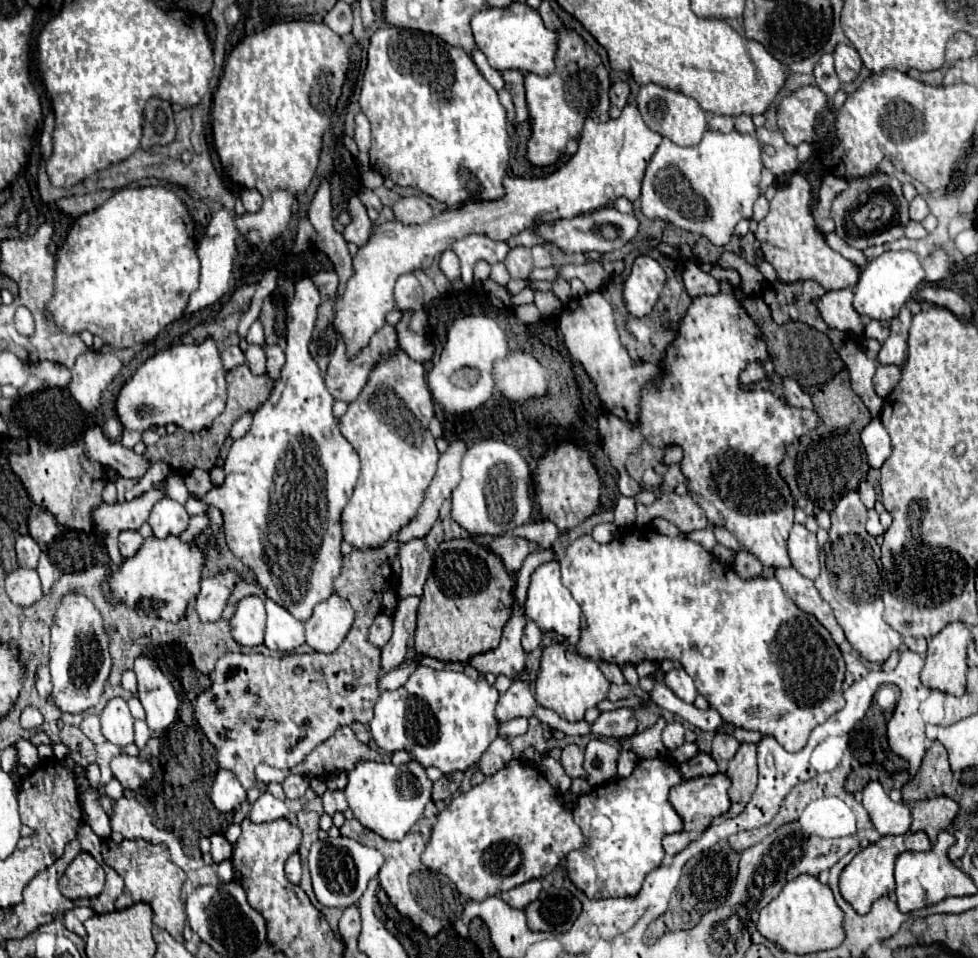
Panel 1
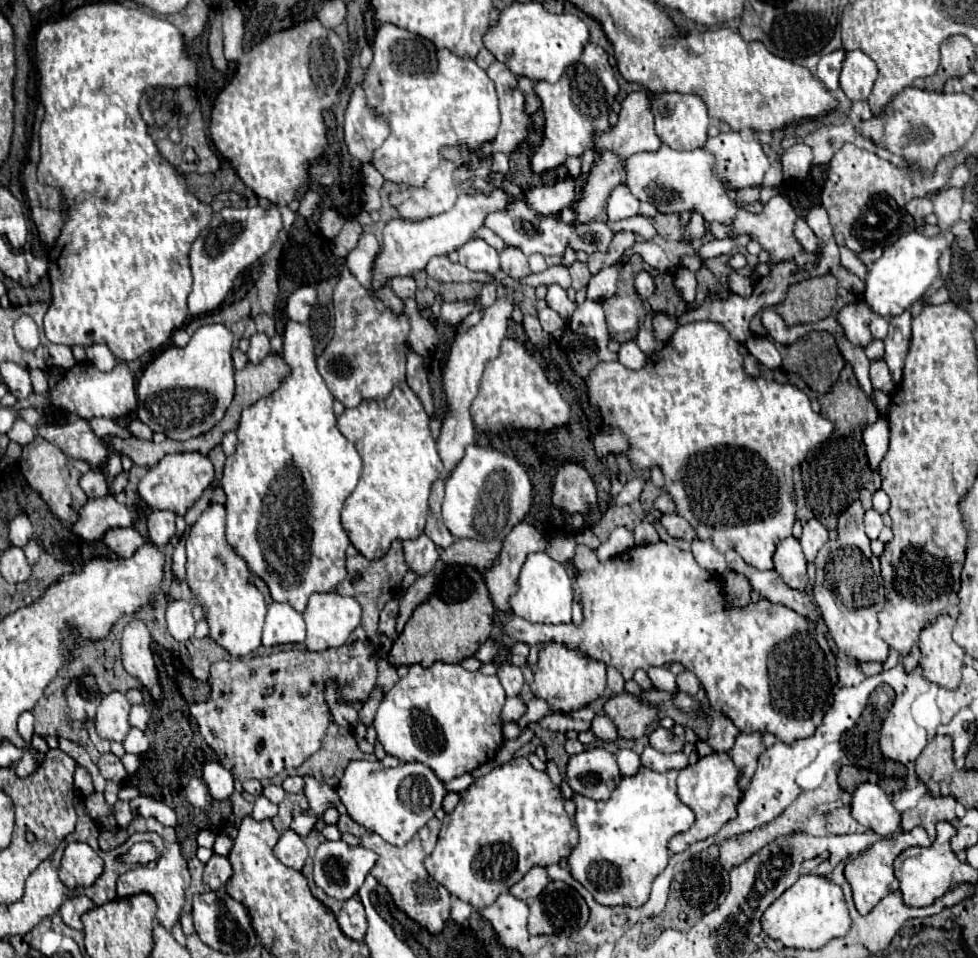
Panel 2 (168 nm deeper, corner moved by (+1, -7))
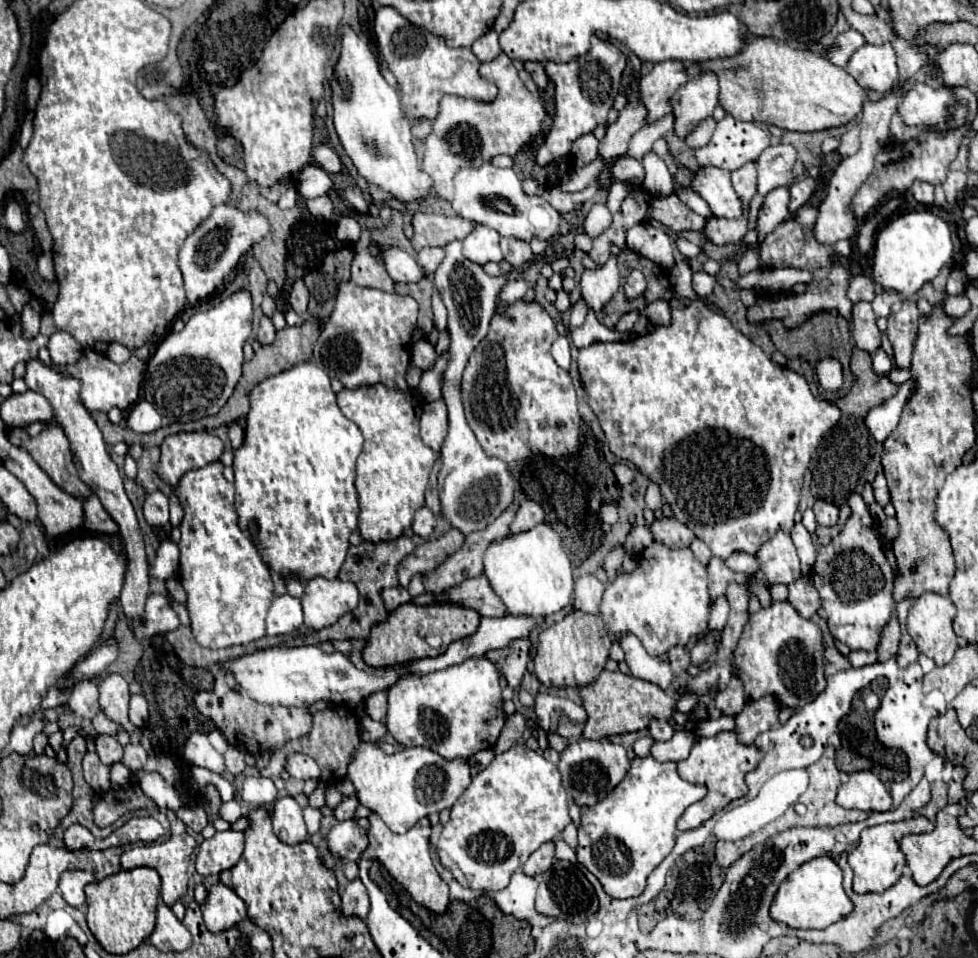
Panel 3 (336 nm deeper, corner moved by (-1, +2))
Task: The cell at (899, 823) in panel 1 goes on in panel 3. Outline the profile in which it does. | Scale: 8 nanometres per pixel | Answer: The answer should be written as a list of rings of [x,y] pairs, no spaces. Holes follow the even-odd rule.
[[[853,772],[849,780],[841,784],[837,802],[843,808],[855,808],[863,812],[889,812],[893,800],[889,790],[873,772]]]

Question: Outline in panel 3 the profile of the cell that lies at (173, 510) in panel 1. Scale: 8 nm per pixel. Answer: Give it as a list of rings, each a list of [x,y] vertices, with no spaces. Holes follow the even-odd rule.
[[[151,492],[145,496],[145,504],[143,504],[143,514],[149,526],[153,528],[161,528],[169,522],[169,500],[163,492]]]

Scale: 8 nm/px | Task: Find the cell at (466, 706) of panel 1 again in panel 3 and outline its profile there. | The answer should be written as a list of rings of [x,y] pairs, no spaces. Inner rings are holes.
[[[467,658],[461,664],[449,666],[445,670],[429,672],[429,674],[405,674],[401,676],[393,686],[387,690],[387,732],[405,748],[423,746],[437,754],[441,754],[445,760],[469,760],[479,750],[493,748],[503,726],[505,726],[505,712],[503,712],[503,696],[501,696],[501,684],[499,684],[499,670],[497,666],[485,658]]]

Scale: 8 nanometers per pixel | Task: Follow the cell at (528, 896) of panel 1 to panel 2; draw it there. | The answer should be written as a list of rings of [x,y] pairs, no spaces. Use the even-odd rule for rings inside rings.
[[[531,867],[531,871],[509,889],[509,893],[523,901],[529,901],[531,897],[537,897],[545,889],[547,881],[549,881],[549,877],[547,877],[545,867]]]

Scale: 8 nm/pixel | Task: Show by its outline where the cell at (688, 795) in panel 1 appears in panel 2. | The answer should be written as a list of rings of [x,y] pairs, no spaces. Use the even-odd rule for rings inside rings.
[[[709,753],[705,757],[699,757],[697,763],[687,765],[685,769],[679,771],[677,777],[677,795],[679,799],[689,805],[695,811],[695,823],[689,831],[677,835],[671,843],[669,849],[673,853],[683,851],[687,845],[707,839],[711,835],[715,835],[729,819],[735,819],[737,815],[737,803],[743,797],[743,791],[739,787],[739,771],[733,765],[729,753]]]

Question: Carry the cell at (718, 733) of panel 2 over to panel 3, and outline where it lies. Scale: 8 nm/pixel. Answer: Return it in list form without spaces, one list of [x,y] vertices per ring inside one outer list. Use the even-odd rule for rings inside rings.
[[[731,678],[729,686],[717,694],[715,698],[715,708],[725,714],[725,716],[737,716],[745,706],[745,694],[743,694],[743,684],[739,678]]]

